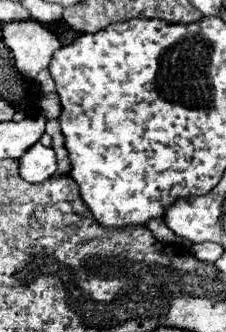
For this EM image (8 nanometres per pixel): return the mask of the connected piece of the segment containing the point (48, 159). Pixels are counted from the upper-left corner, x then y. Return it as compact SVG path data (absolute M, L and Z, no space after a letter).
M33 144L21 158L19 158L19 174L25 182L41 184L49 180L57 172L57 160L53 148L45 148L43 144Z

